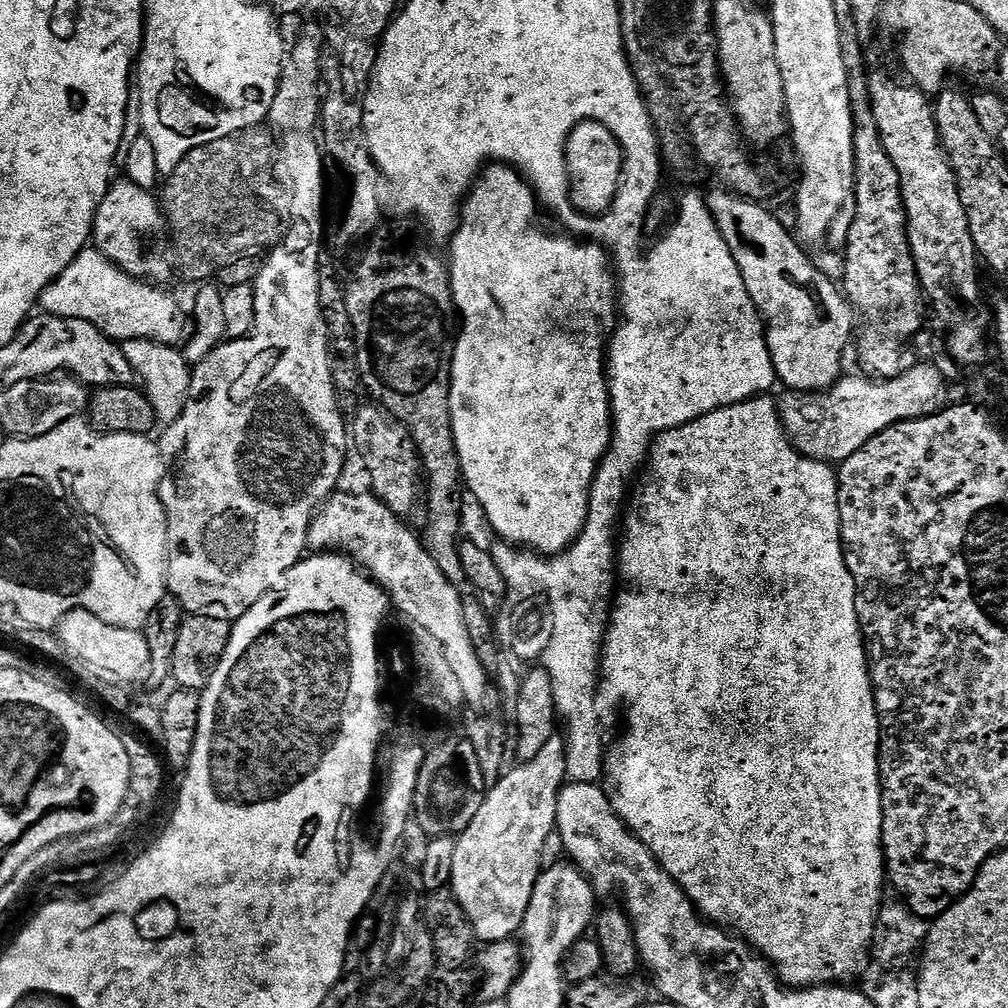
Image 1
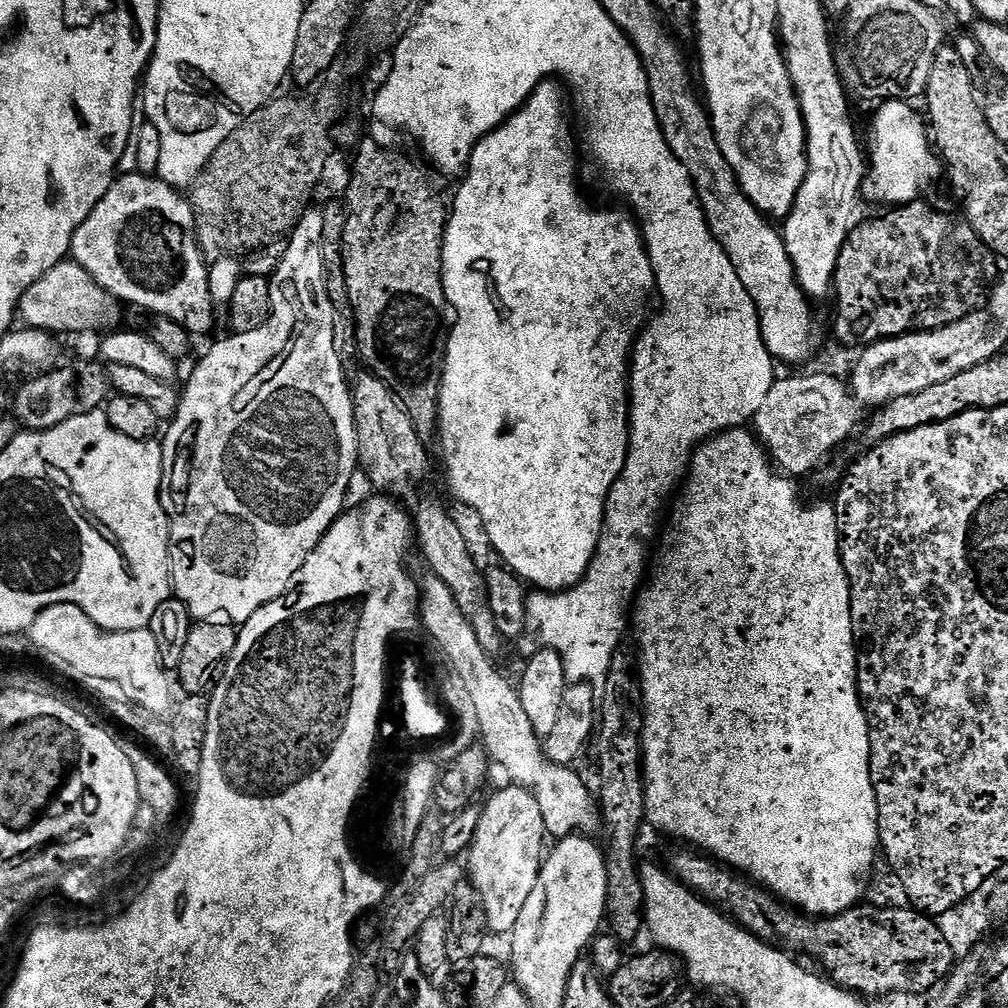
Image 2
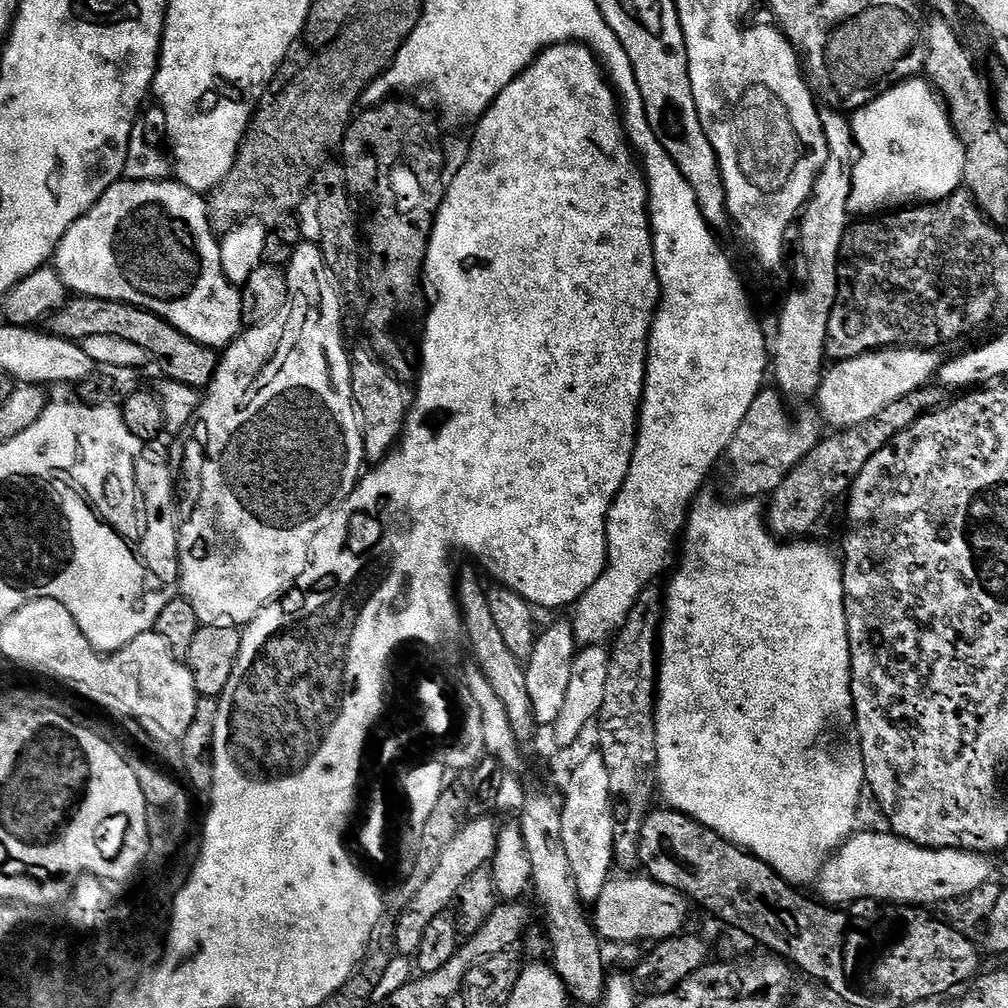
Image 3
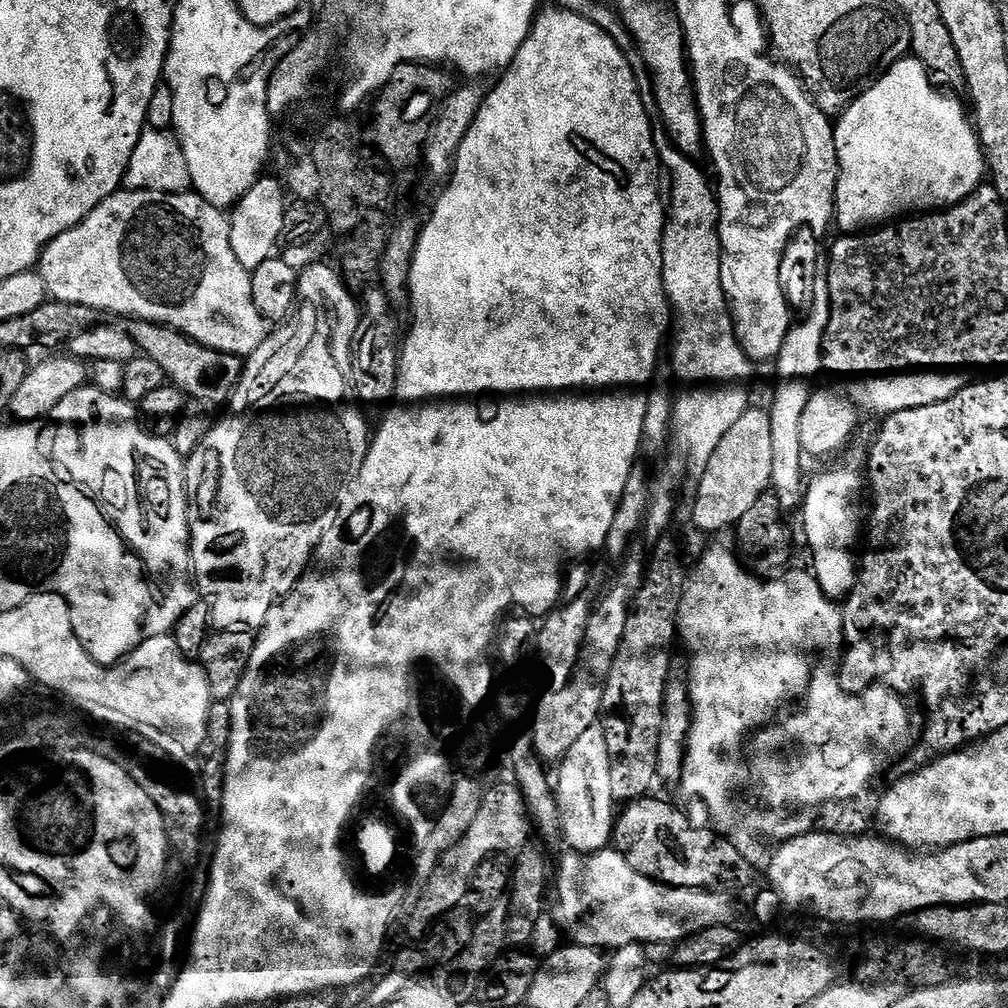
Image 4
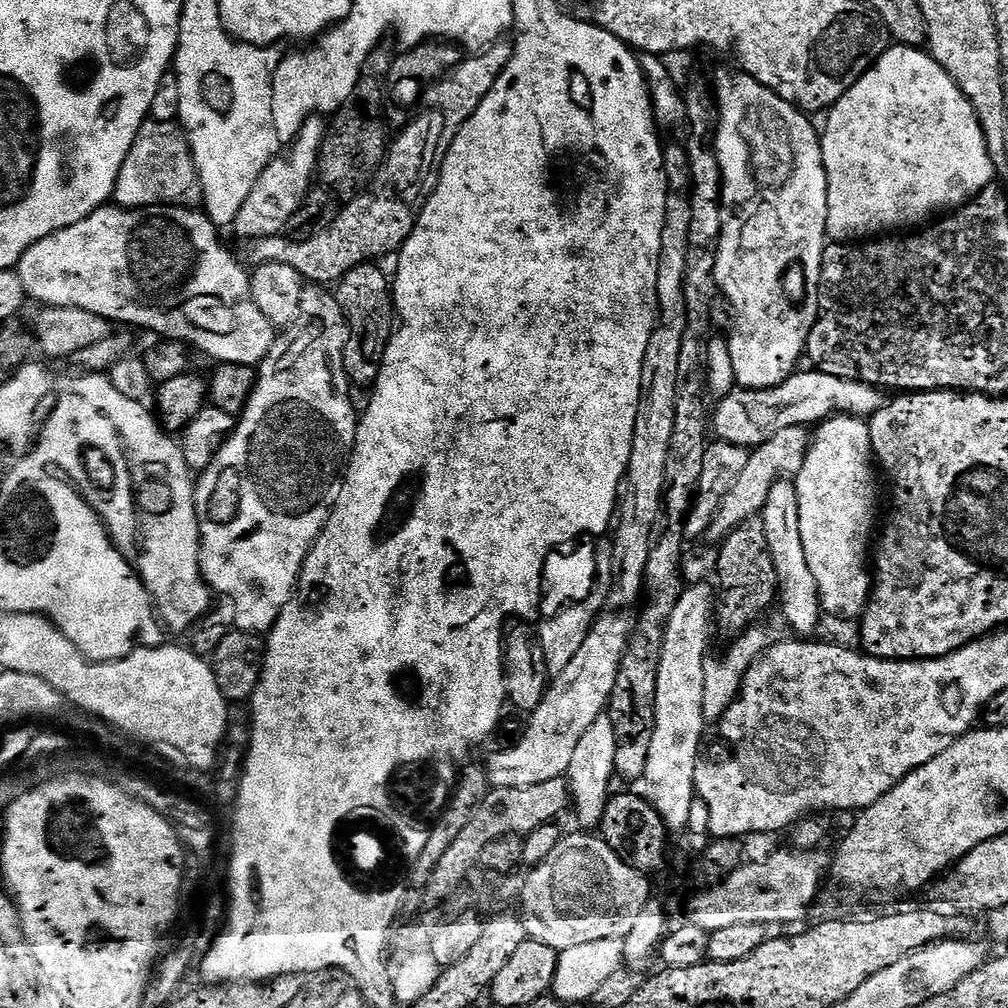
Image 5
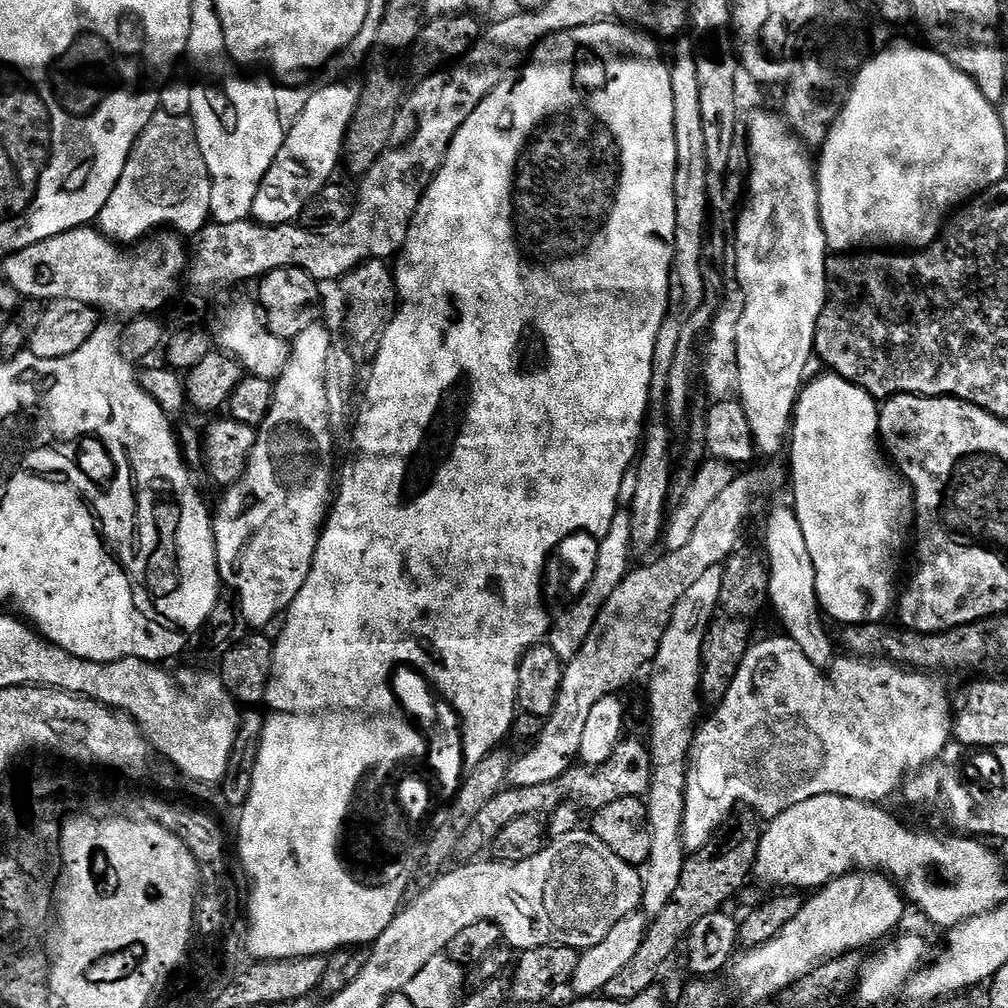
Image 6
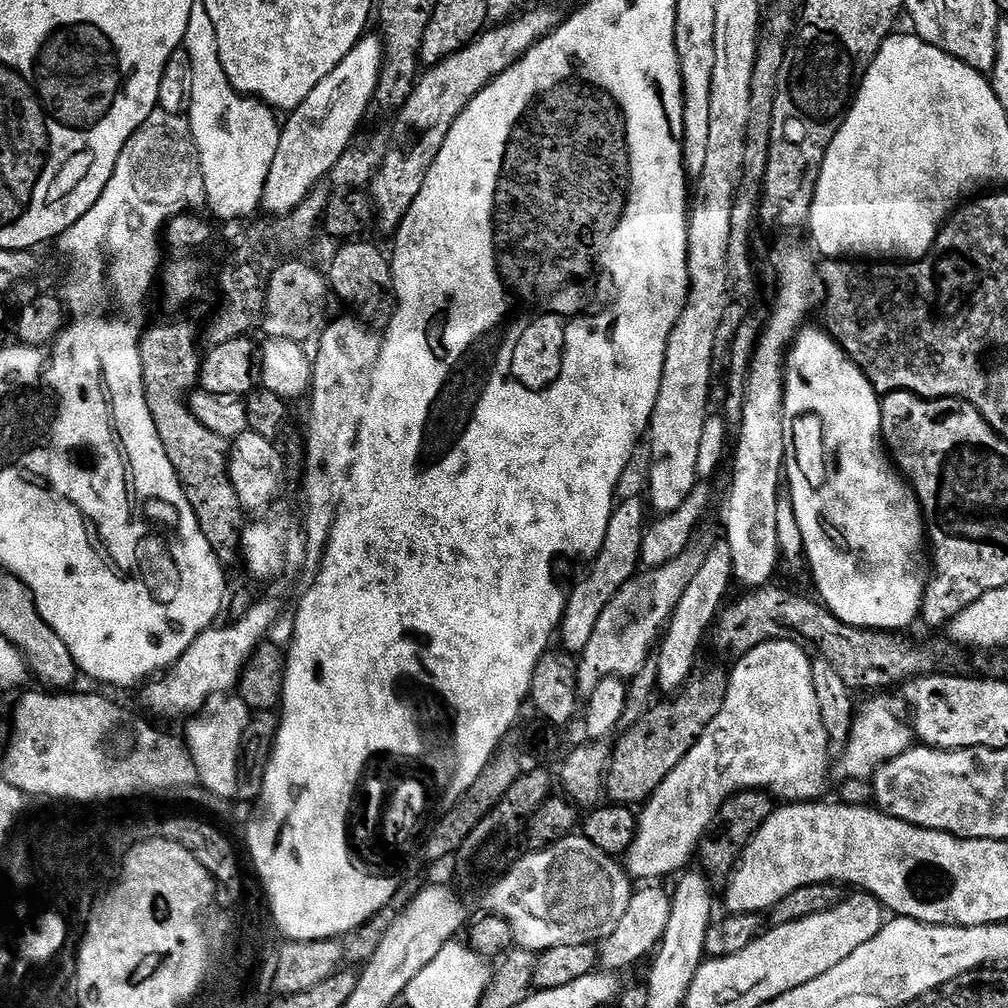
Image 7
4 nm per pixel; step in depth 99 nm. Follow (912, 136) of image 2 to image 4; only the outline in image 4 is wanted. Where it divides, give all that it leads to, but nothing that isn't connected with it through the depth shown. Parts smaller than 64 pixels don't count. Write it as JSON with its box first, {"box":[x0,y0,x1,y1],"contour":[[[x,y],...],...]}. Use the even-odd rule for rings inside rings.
{"box":[834,60,985,234],"contour":[[[899,60],[876,83],[863,89],[835,121],[836,161],[840,173],[836,179],[834,224],[840,227],[841,233],[855,234],[883,225],[901,214],[958,204],[985,183],[984,150],[965,105],[963,108],[958,101],[935,92],[931,78],[929,69],[920,60]]]}

